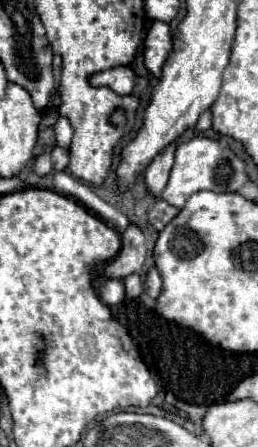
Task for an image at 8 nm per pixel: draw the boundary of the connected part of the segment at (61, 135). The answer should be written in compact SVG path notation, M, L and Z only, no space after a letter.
M59 117L57 125L55 125L55 139L57 139L57 145L67 149L69 143L71 143L71 137L73 137L73 129L69 125L69 121L65 117Z

